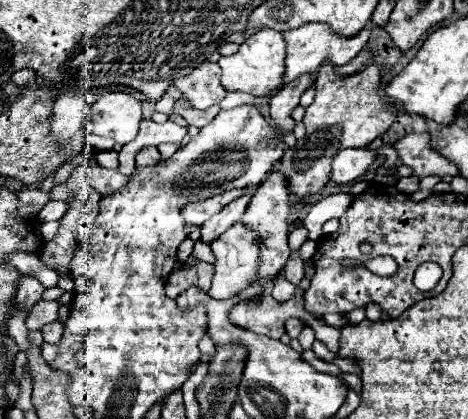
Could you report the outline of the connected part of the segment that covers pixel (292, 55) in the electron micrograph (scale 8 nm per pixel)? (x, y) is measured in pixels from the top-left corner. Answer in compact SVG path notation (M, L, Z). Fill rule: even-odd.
M304 24L300 28L290 28L288 32L282 32L284 42L286 42L286 70L284 70L284 84L300 78L302 74L308 72L316 72L318 66L322 64L322 60L332 60L336 66L344 66L348 64L368 42L370 38L370 30L364 28L362 32L358 32L352 38L344 38L336 32L332 32L332 28L328 28L328 24Z

